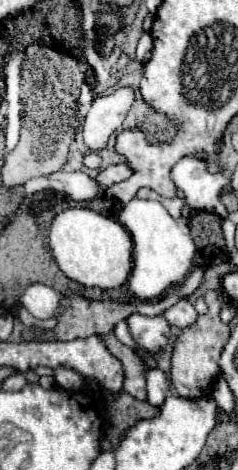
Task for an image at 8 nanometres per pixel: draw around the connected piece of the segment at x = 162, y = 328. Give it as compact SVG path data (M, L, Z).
M133 312L127 318L127 324L133 340L147 352L161 350L169 338L169 324L163 320L163 316L149 318L139 312Z

